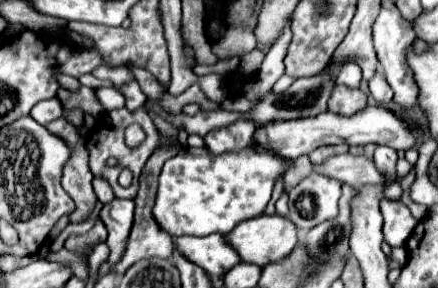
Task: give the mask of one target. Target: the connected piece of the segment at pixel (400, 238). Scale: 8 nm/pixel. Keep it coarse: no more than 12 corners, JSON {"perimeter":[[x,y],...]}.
{"perimeter":[[383,199],[385,243],[405,245],[417,221],[401,201]]}

